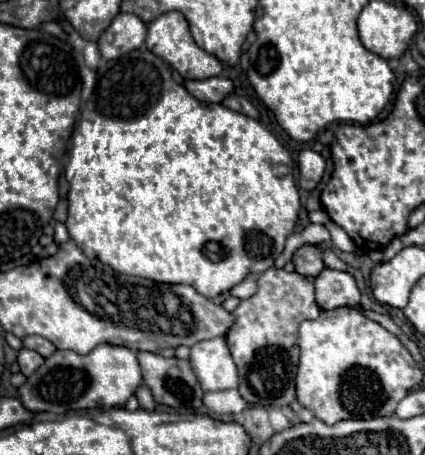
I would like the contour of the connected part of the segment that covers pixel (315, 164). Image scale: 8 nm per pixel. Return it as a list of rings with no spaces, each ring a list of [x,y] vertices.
[[[305,149],[299,153],[299,187],[301,189],[313,191],[321,181],[323,171],[325,171],[325,159],[319,153],[311,149]]]

